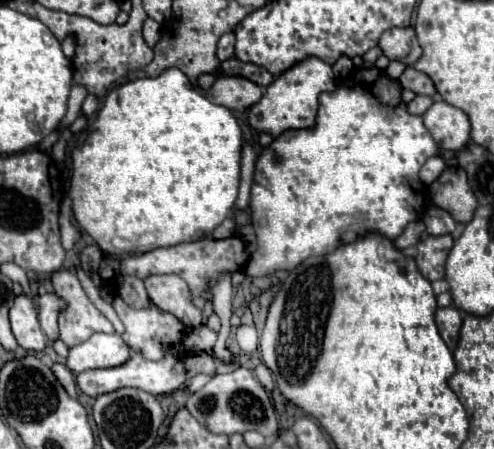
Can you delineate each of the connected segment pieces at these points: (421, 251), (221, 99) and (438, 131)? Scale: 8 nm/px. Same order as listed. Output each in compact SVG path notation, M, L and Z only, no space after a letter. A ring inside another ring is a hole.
M426 236L418 242L418 254L416 264L418 270L428 278L430 282L444 278L444 264L446 256L452 248L452 236Z
M220 76L214 86L204 92L204 96L220 106L228 106L230 110L244 112L252 108L262 98L262 88L256 86L248 78L240 76Z
M434 102L424 112L424 126L430 130L434 142L448 152L456 152L470 140L470 120L468 116L448 102Z

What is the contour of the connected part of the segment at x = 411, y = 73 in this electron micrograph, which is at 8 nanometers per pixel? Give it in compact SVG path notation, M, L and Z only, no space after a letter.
M406 68L402 72L400 84L402 84L402 88L412 90L414 94L426 94L426 96L434 96L436 94L436 88L434 88L432 80L426 78L424 72L418 72L414 68Z

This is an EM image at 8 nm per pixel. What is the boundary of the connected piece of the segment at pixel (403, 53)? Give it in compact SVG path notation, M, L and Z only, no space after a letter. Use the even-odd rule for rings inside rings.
M392 28L380 36L378 46L388 60L398 60L404 62L406 66L412 66L414 56L416 60L422 56L422 48L418 40L414 46L414 36L416 36L414 28Z

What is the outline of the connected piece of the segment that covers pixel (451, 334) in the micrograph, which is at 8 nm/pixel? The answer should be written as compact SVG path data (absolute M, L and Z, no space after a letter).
M446 306L446 308L438 308L436 310L436 326L438 332L442 336L442 340L446 342L446 346L450 350L456 348L458 342L458 332L462 326L462 316L454 306Z

